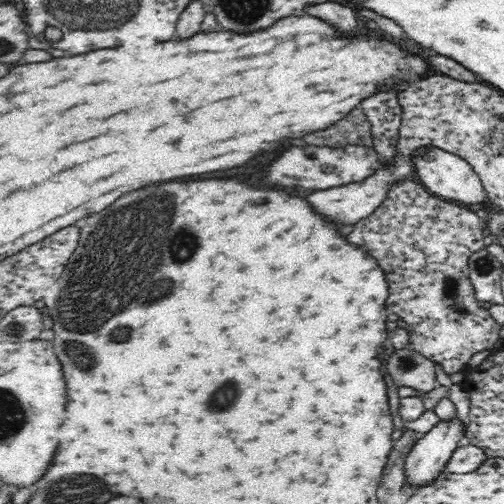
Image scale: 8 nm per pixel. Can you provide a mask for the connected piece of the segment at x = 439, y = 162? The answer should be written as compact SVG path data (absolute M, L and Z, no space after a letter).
M425 146L415 150L413 167L415 168L415 179L438 197L450 201L460 200L464 204L480 204L488 200L487 192L478 173L467 160L456 154L436 147Z

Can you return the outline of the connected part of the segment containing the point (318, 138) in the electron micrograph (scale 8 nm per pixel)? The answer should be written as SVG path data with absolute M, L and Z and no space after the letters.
M356 108L348 114L348 118L336 122L336 126L304 136L304 142L314 146L362 145L373 148L371 124L366 120L364 112Z

